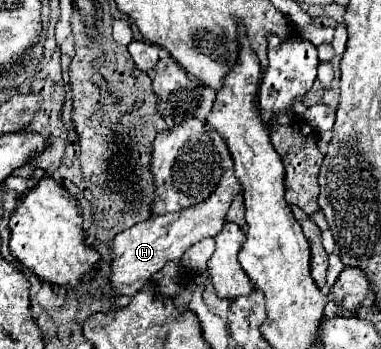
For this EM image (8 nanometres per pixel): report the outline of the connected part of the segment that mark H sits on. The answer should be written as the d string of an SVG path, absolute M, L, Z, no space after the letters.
M210 131L210 137L222 157L222 173L224 173L218 187L212 191L212 195L194 207L180 209L178 213L150 217L114 237L114 241L112 241L114 261L112 261L110 285L112 285L112 289L118 291L118 295L136 295L150 281L150 277L154 273L158 273L168 261L180 261L180 257L184 255L184 251L188 247L192 247L194 243L198 243L206 237L214 237L216 233L220 233L220 229L224 225L224 217L228 213L228 207L230 207L232 199L240 193L240 181L234 177L232 157L230 157L230 151L226 149L226 143L222 141L222 137L218 137L216 131Z

